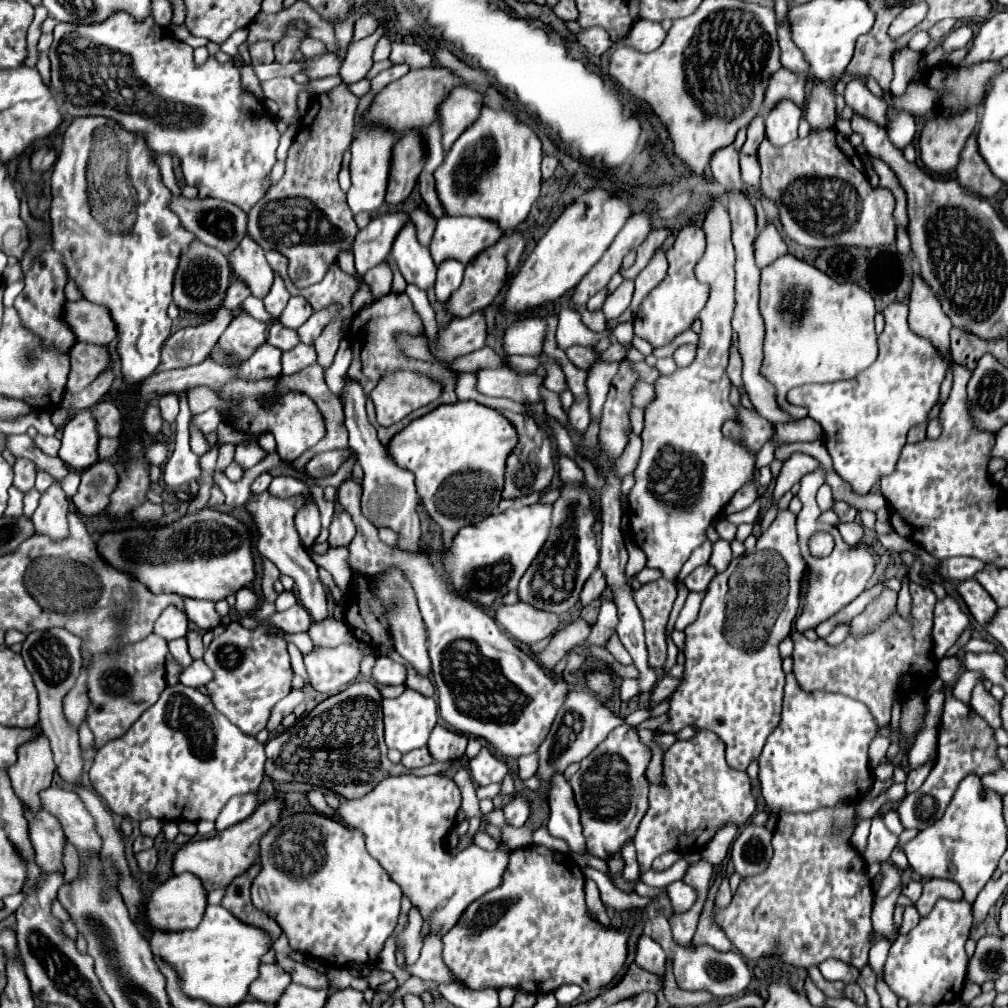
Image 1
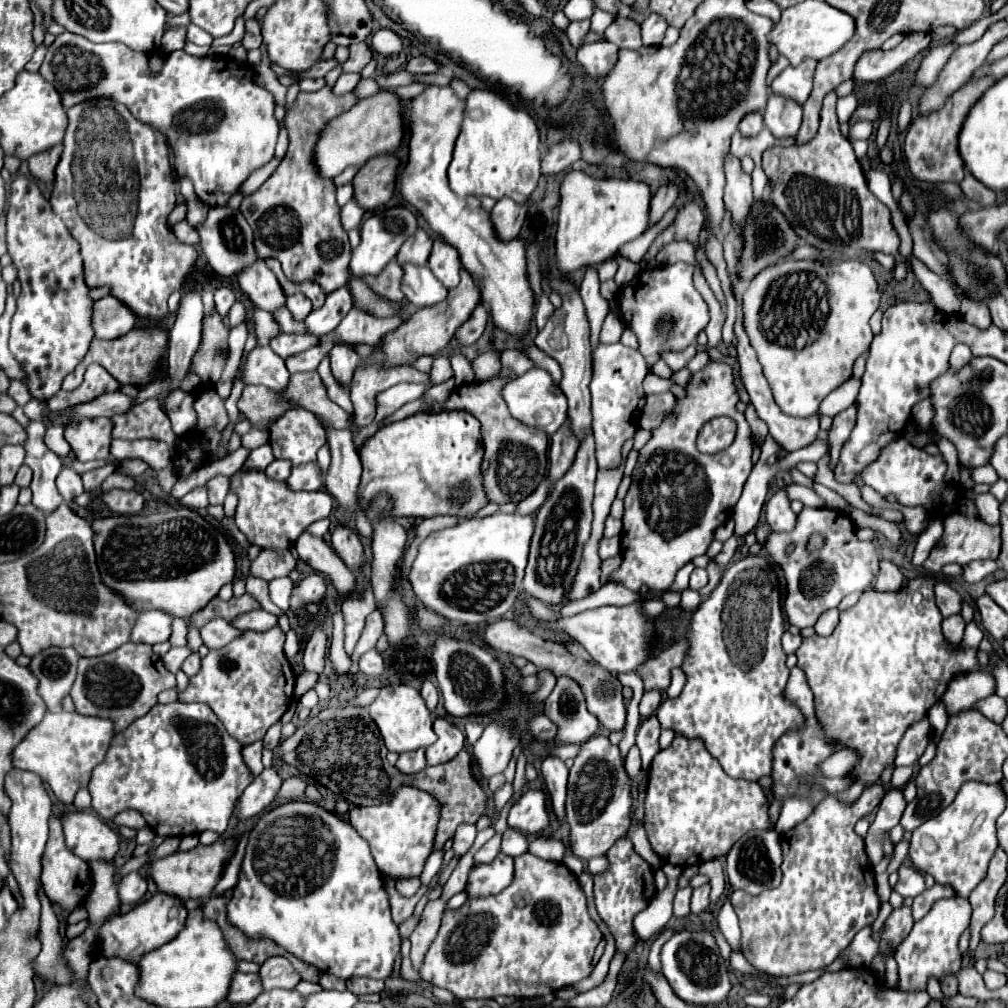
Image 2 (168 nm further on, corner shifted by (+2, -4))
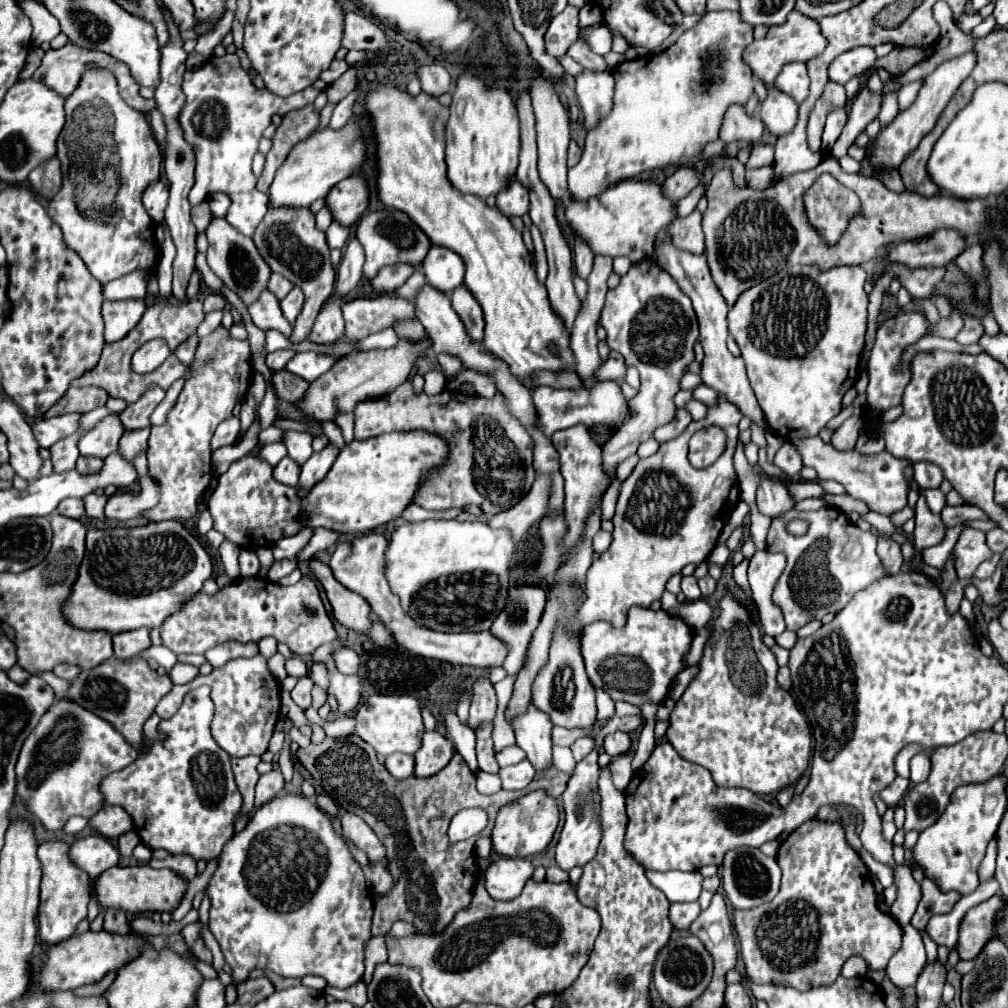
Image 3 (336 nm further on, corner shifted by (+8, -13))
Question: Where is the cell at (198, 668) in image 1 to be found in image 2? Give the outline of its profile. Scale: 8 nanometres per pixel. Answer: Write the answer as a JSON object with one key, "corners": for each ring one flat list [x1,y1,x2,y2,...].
{"corners":[[190,654,186,660,184,660,184,664,182,664,182,672,188,676,188,678,192,678,196,672,200,670,200,654]]}

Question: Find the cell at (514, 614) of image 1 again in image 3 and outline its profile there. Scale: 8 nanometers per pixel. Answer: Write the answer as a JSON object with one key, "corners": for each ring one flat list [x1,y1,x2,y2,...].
{"corners":[[632,607,624,629,616,629,614,625,608,625,608,621,596,621,592,625,586,625,582,631,582,657,592,685,596,689,608,689,606,693,612,697,612,701,628,701,636,707,642,707,644,703,660,705,666,701,672,681,684,669,684,657,690,651,690,643,692,629,680,617,670,615,662,609,652,611,646,607]]}

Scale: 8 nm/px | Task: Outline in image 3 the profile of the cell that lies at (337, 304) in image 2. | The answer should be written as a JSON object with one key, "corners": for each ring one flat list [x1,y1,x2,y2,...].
{"corners":[[350,239,348,245,344,247,342,263,338,267,338,277,336,277,336,295,346,295,352,287,356,287,362,279,362,265,364,265,364,249,356,239]]}

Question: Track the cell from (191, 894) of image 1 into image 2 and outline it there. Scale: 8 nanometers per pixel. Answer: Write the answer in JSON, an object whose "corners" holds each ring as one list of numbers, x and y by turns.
{"corners":[[156,892,150,900,138,904,128,914,114,916,110,922,106,922,98,932,98,948,102,948,106,956,116,954,124,960,138,962,146,952,166,944,170,938,174,940,174,936,182,930,182,924,186,924,186,916,188,910,182,900,164,892]]}

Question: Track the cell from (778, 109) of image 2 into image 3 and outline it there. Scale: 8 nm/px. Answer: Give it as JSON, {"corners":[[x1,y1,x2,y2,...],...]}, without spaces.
{"corners":[[770,87,768,89,768,97,764,99,764,103,760,107,760,119,764,121,766,129,772,135,776,135,776,137,786,135,796,125,798,105,786,93]]}

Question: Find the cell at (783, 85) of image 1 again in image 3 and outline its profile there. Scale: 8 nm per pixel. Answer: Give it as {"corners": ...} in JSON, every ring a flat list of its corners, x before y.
{"corners":[[788,63,776,77,774,87,788,93,796,103,802,103,808,97,808,73,804,63]]}

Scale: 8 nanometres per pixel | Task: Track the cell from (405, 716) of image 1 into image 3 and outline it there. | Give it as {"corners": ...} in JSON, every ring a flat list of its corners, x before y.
{"corners":[[370,695,356,711,356,733,362,741,372,745,380,755,406,753,414,755,420,749,424,725,420,715,420,703,408,695]]}

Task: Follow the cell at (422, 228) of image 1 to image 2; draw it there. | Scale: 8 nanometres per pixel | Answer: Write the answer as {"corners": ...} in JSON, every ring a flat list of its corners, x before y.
{"corners":[[418,228,418,236,410,236,410,240,406,240,406,244,400,248,398,252,398,262,412,262,412,264,426,264,430,252,432,252,432,238]]}

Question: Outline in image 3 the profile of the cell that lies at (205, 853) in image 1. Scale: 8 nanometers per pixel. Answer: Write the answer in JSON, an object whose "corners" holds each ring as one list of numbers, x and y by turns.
{"corners":[[134,865,134,867,112,867,104,871,94,883,92,893,98,899,102,909,120,909,128,915,142,915,142,913,162,913,174,911,186,891,186,881,170,869,152,869,150,865]]}

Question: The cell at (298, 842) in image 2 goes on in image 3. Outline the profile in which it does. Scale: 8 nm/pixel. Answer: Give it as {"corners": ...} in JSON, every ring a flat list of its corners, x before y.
{"corners":[[284,793,284,795,278,795,272,801,264,803,252,815,248,825,240,833,234,833,232,841,228,841,228,845,224,845,224,849,218,857,216,871,212,873,212,877,208,881,208,897,210,897,210,931,214,933,216,941,220,943,222,955,232,969,234,983,246,981,250,971,256,969,256,967,270,969,270,971,274,971,282,977,320,975,328,981,330,987,338,987,338,989,346,989,346,987,350,987,350,985,354,985,356,981,362,979,362,975,364,975,364,945,370,939,370,923,372,923,372,909,374,909,372,899,370,899,370,891,366,887,364,873,362,873,360,865,350,855,346,843,334,833,330,817,308,797]]}

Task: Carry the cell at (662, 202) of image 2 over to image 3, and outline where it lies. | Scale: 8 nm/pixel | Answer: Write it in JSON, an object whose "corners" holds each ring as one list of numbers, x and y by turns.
{"corners":[[680,167,676,169,666,181,664,181,664,195,678,201,680,197,686,197,698,183,702,173,696,167]]}

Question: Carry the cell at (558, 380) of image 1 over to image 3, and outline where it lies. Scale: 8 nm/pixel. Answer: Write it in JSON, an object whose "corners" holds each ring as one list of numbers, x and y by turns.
{"corners":[[462,371,460,375,456,375,454,381,450,381,446,387,448,389,460,389,460,385,464,383,470,383,478,395,484,395,484,397,492,397,496,393,496,387,490,379,486,379,484,375,478,375,478,373,472,373,472,371]]}

